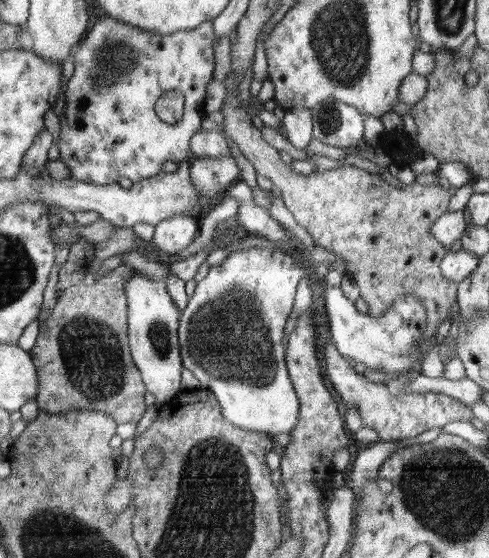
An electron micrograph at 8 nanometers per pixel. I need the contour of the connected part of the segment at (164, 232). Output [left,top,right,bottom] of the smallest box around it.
[151,216,199,254]

